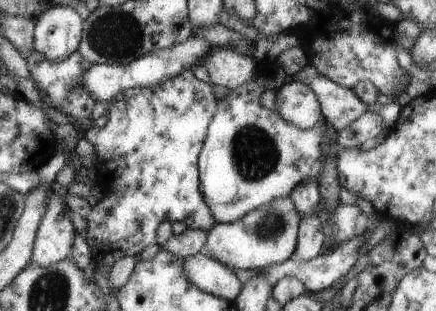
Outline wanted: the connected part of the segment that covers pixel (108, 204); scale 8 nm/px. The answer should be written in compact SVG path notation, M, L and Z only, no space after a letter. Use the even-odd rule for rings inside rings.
M184 69L180 75L172 77L172 79L166 79L162 85L154 85L154 87L138 87L122 91L116 98L112 99L107 105L109 112L109 120L104 127L90 127L86 131L86 139L92 143L95 148L97 158L97 166L99 169L99 177L97 183L99 183L105 189L105 196L97 201L97 204L93 206L90 214L87 216L87 232L85 237L87 244L92 254L94 267L96 265L108 265L112 266L116 261L124 257L141 255L150 245L158 243L157 230L158 227L164 221L182 222L189 229L206 229L210 232L217 221L214 218L213 212L210 210L209 204L205 201L205 196L201 191L201 179L199 171L199 158L203 147L205 146L206 137L208 136L209 126L212 124L212 119L216 115L218 100L214 95L214 89L212 85L208 85L204 81L200 81L196 75L194 75L193 69Z

